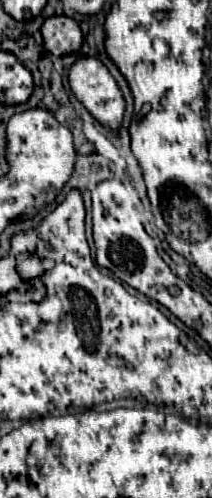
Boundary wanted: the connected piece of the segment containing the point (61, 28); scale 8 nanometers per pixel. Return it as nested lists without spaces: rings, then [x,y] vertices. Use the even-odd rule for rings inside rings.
[[[49,17],[43,27],[43,41],[45,41],[45,49],[53,55],[71,55],[75,51],[79,51],[81,41],[83,41],[83,33],[79,29],[79,25],[71,19],[71,17]]]

